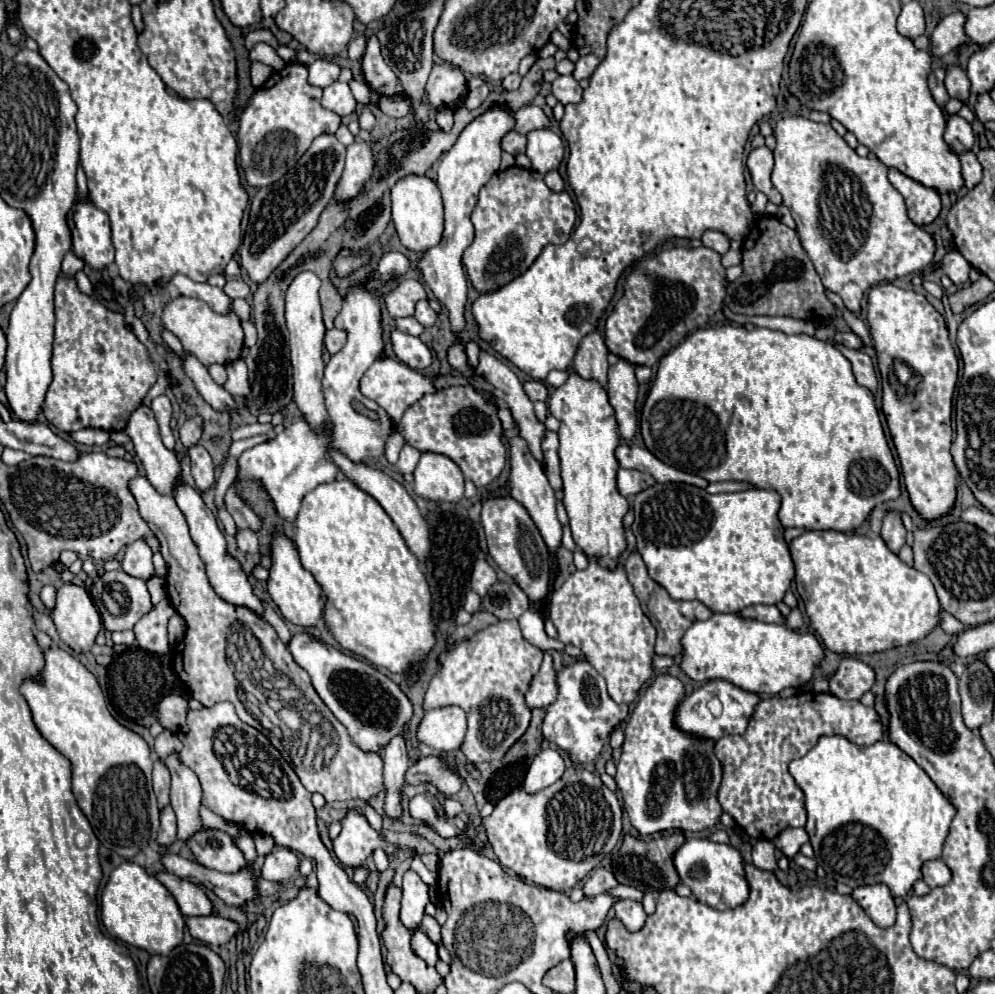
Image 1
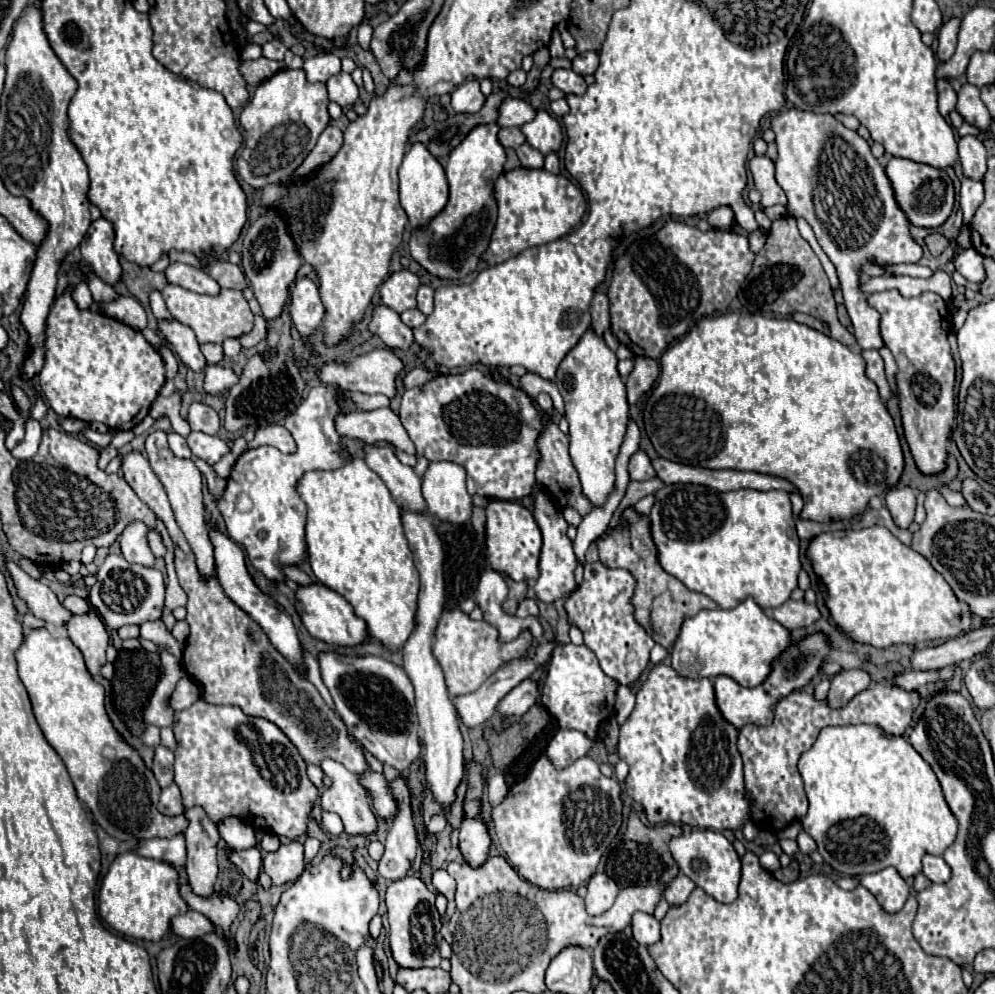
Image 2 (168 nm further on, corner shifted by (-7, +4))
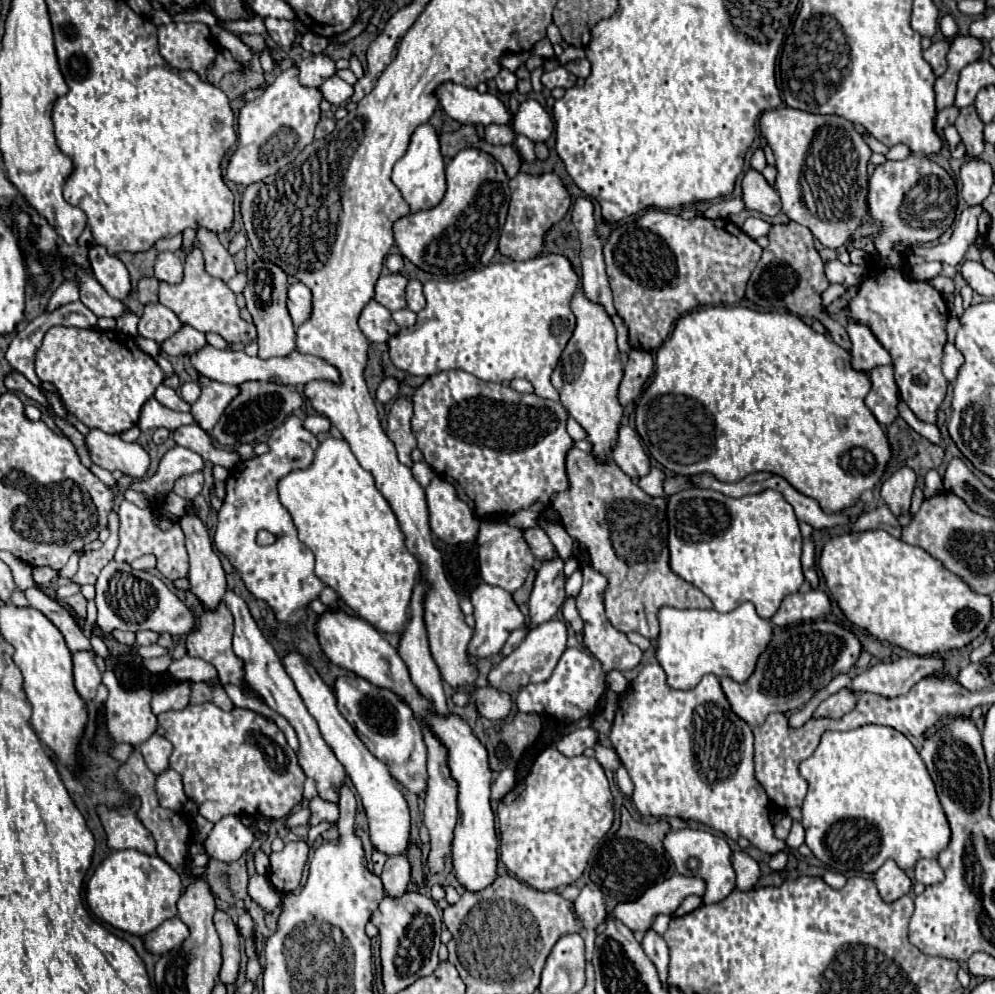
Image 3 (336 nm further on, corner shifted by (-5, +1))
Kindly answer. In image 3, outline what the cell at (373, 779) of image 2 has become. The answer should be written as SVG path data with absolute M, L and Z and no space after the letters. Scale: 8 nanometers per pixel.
M285 653L283 655L283 667L287 671L287 675L293 679L305 707L309 709L309 713L313 715L313 719L317 721L323 739L329 743L329 747L333 749L333 753L337 755L337 759L341 761L341 765L345 767L351 783L355 785L367 819L369 819L369 837L371 843L383 851L385 855L397 855L397 853L405 853L407 851L407 841L409 841L409 807L403 799L403 793L397 789L395 779L389 775L385 763L377 761L367 747L361 743L361 739L355 735L355 729L341 717L341 713L337 711L337 703L335 703L335 695L331 691L331 687L327 687L321 677L317 675L315 667L307 661L305 655L301 653Z

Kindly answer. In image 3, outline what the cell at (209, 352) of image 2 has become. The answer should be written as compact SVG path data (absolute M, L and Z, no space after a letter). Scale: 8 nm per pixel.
M183 325L181 331L177 331L171 339L161 343L161 351L169 357L191 355L193 351L201 351L201 347L205 347L205 345L207 345L205 333L201 333L189 325Z

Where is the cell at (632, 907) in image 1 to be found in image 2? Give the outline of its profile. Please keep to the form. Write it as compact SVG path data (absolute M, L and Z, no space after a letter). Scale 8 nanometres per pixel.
M635 912L631 928L633 928L633 938L643 946L651 946L651 944L659 942L659 938L661 938L659 922L653 916L647 916L643 912Z

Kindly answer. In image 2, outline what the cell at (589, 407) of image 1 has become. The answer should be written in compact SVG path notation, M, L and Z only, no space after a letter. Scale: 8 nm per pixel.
M593 326L587 328L577 346L571 348L559 364L555 384L565 400L565 418L569 422L571 440L569 454L577 468L583 494L595 506L603 506L615 486L613 468L629 424L629 406L623 378L617 372L617 356L609 350L603 336L599 336Z

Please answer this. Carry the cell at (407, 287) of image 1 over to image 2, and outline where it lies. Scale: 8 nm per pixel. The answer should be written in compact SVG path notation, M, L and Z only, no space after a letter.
M409 270L393 272L385 282L379 286L381 300L385 306L389 306L395 312L405 312L409 308L415 308L415 292L419 288L419 278Z

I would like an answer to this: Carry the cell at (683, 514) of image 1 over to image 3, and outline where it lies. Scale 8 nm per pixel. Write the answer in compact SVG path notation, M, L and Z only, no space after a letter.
M683 489L679 493L673 493L667 497L667 521L669 521L669 565L673 569L675 575L679 575L681 579L685 579L687 583L695 585L699 591L703 591L711 601L713 601L713 607L719 611L719 613L727 613L731 609L735 609L737 605L741 605L743 601L751 601L757 609L757 613L763 617L763 619L771 619L773 613L779 609L781 601L789 595L789 593L797 593L801 583L805 581L803 577L803 571L801 571L801 533L799 533L799 527L797 527L797 517L795 517L795 511L793 507L783 499L783 495L779 491L763 491L763 493L757 493L757 495L743 495L739 499L731 499L731 497L725 497L723 493L717 493L717 491L711 491L711 489Z

